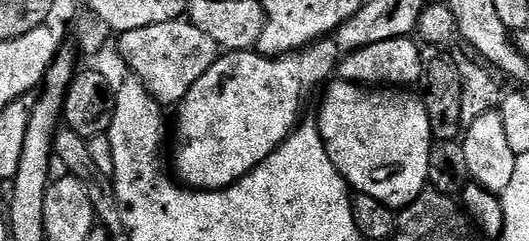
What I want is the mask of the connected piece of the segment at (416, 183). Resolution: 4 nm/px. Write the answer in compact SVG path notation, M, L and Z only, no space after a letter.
M343 80L329 81L324 92L318 117L320 135L330 160L334 160L334 168L338 168L344 181L355 193L374 196L374 200L382 200L382 204L387 206L403 208L411 204L428 186L430 152L434 141L423 97L416 95L415 98L404 88L369 88L358 82Z

